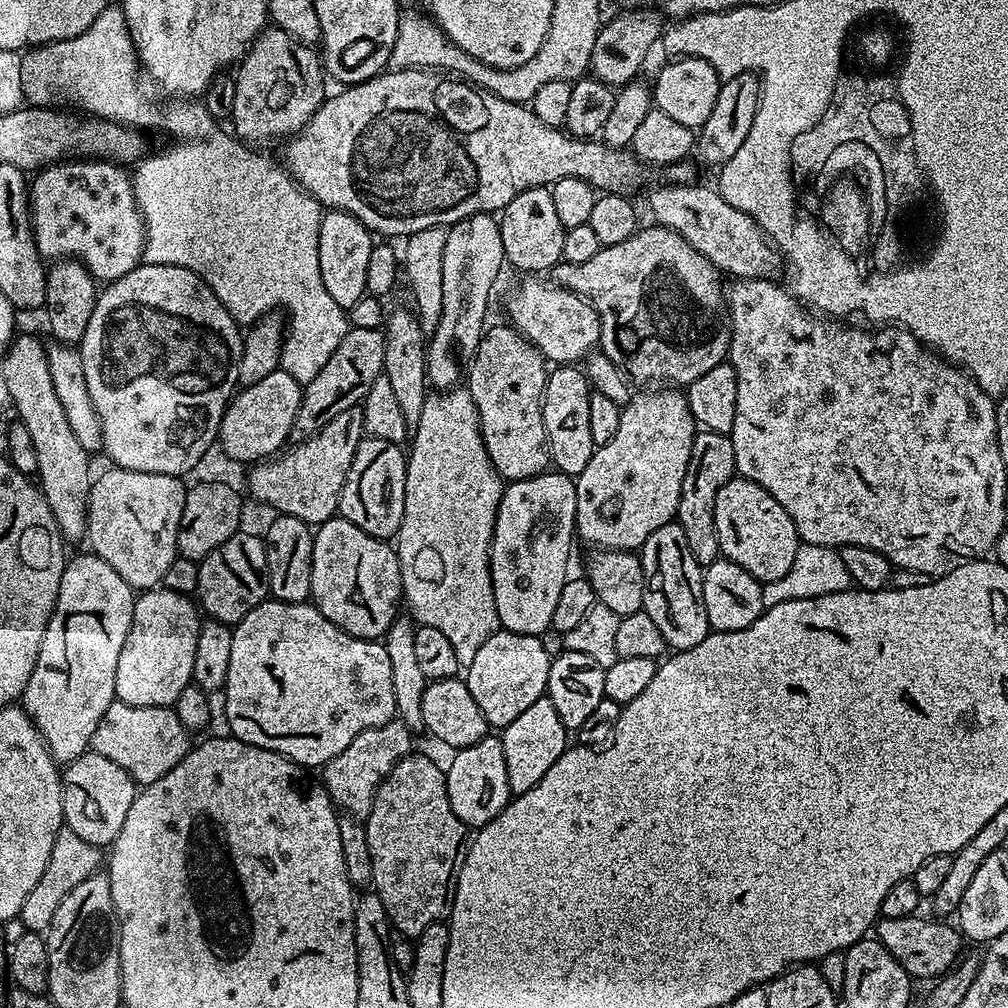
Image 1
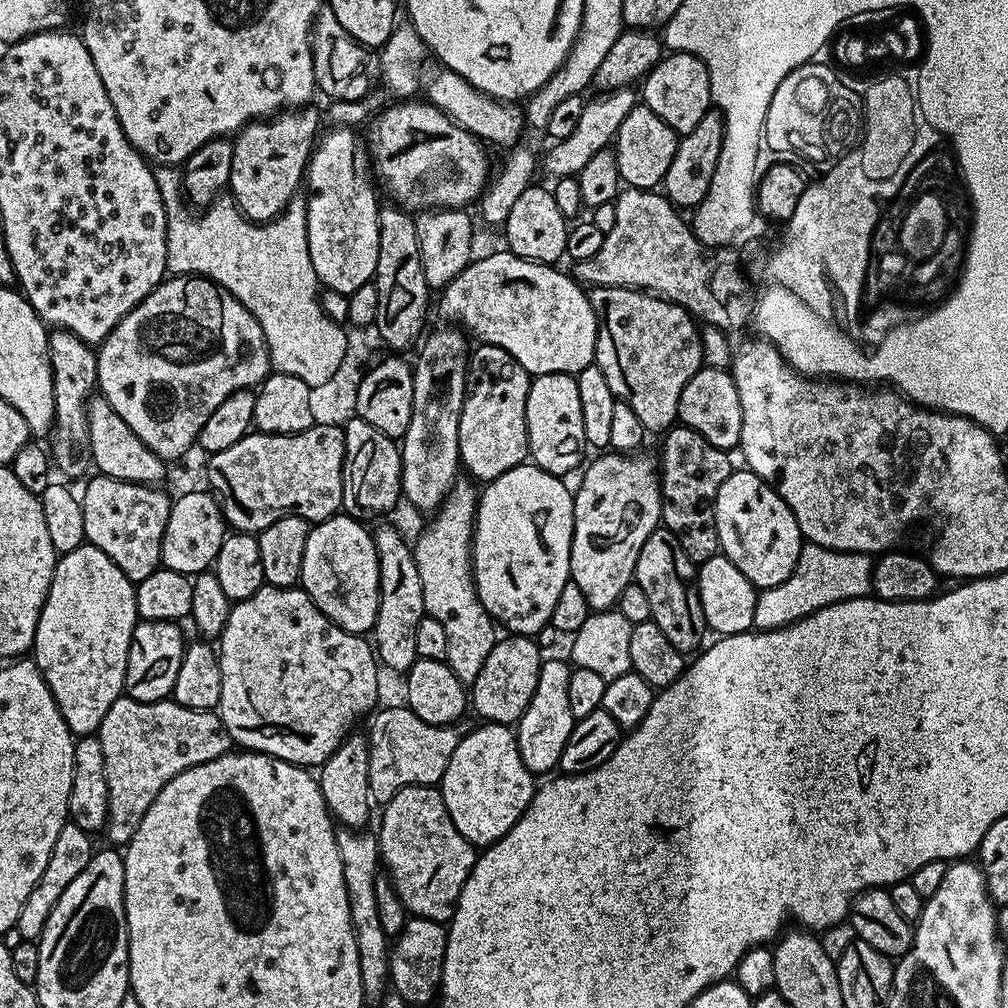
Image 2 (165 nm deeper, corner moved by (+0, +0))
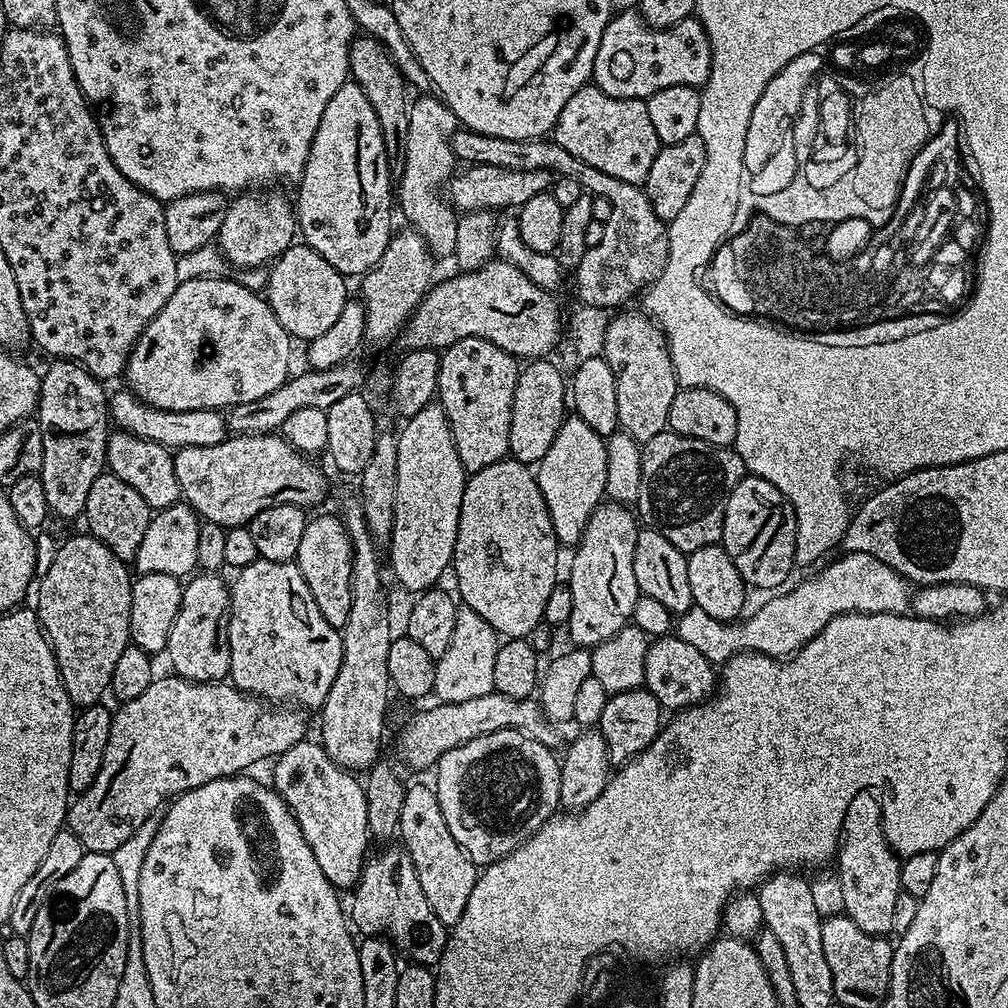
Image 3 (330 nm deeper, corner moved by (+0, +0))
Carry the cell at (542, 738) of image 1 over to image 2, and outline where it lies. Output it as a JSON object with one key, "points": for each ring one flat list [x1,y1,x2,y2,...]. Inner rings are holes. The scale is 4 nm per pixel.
{"points":[[545,659,540,665,538,686,534,690,534,698,530,698,530,706,522,714,514,731,518,750,522,754,522,762,533,774,551,773,562,758,562,750,566,750,566,742,570,738,570,730,576,725,574,714,570,714,570,674,572,668,567,659]]}

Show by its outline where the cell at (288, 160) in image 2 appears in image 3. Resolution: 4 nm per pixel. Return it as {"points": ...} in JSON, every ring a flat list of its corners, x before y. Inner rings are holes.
{"points":[[245,190,235,198,227,201,224,217,222,218,222,230,218,237,218,247,221,256,236,270,250,268,264,268,271,265,284,251,297,239,298,221,296,210,291,199,283,196,280,190]]}

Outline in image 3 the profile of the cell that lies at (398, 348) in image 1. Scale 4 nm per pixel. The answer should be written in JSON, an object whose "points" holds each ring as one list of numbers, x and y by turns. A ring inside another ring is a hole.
{"points":[[367,34,357,35,348,48,348,70,351,79,359,84,366,94,374,114,378,114,378,126,382,128,382,142,384,156,388,160,388,171,393,177,398,178,402,175,403,164,406,162,406,134,410,123,408,117,410,95,408,96,409,89,406,87,404,75,400,73,398,66,392,61,392,55,384,49,382,42]]}

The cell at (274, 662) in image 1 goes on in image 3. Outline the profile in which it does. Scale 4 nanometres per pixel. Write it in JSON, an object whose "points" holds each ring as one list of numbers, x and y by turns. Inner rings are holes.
{"points":[[256,559,250,566,235,573,236,581,230,584,228,606,228,641,230,642,230,683,239,692,246,692,265,702,279,702,300,710,319,710,324,704,334,678,338,678,338,666,342,666,342,632,330,626,302,578,302,570,293,561,270,562]]}

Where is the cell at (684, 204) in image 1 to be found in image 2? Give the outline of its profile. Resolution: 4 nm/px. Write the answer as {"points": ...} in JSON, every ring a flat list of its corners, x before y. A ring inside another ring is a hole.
{"points":[[436,62,429,63,420,73,420,82,427,103,445,112,455,124,462,126,477,139,504,146,506,150,515,147,521,141,520,132,526,128,526,112,519,103,495,100,482,90,470,86,470,82,466,82,466,78,462,78,454,70]]}

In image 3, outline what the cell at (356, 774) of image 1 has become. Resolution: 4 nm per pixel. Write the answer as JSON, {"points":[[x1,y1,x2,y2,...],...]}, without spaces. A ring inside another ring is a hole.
{"points":[[493,690,479,698,466,698,466,702,436,702,433,705,433,708,410,717,396,740,396,756,408,768,431,769,450,750,474,738,482,738,482,734,494,734,498,730,521,732,553,750,561,747,560,732,556,729,559,727,540,709,540,701,536,698,510,698,508,694]]}

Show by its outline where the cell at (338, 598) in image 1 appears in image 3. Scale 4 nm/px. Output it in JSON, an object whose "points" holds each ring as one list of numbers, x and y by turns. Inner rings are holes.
{"points":[[313,515,309,519,306,531,302,533,302,542,298,546,294,563,302,570,302,578,306,578,306,586,310,586,310,594,314,594,314,602,318,602,318,610,322,610,322,618,326,618,330,626,343,629,346,618,350,618,350,586,352,585,352,543,343,519,339,515]]}

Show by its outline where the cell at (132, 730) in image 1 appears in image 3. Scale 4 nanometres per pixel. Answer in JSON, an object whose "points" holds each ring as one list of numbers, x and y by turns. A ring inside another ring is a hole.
{"points":[[167,674,161,678,153,679,150,686,146,686,146,690,142,690,142,694,138,694,138,698,123,701,112,713,112,725,110,726,110,742,106,742,106,758,102,762,102,770,98,770,98,778,94,778,94,782,85,792,79,793,71,801,68,809,68,818,66,826,74,834,78,834,78,842,82,842,85,852,106,852,113,854,118,850,122,842,130,840,130,836,138,830,147,819,155,817,173,798,180,796,183,792,194,790,198,786,206,786,206,782,214,782,218,778,226,778,227,776,238,776,247,773,248,768,252,768,255,764,260,764,263,760,271,761,273,758,283,754,286,750,290,750,290,746,299,744,305,739,308,724,304,721,305,713,297,710,292,706,273,706,271,703,265,702,255,696,249,696,246,692,239,692,230,682,217,682,215,684,199,684,193,680,184,680,175,674]]}

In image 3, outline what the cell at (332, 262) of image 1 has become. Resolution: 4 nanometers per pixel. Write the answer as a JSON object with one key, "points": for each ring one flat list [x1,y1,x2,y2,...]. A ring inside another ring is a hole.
{"points":[[345,82,338,94,326,102,326,110,322,110,322,122,318,122,304,173,298,181,299,188,300,193,294,196,294,207,303,243,318,250,318,254,322,254,322,258,326,258,326,262,330,262,330,266,334,266,334,270,338,270,345,278,363,277,380,261,394,235,394,177,388,171,388,160,384,156,378,114,374,114,359,84]]}

